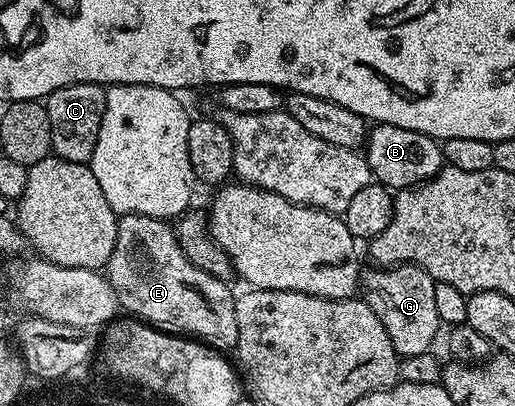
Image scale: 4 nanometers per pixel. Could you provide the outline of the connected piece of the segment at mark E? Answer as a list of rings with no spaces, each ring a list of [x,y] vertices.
[[[122,214],[118,221],[122,223],[122,232],[116,232],[114,252],[110,252],[106,267],[106,277],[110,288],[114,288],[117,303],[123,309],[125,306],[129,315],[151,323],[157,330],[197,339],[219,352],[231,351],[238,340],[238,316],[236,298],[228,291],[229,283],[206,272],[194,272],[182,256],[174,256],[174,266],[168,268],[164,262],[166,238],[162,236],[160,240],[162,248],[150,248],[150,232],[154,226],[150,224],[150,216]]]

